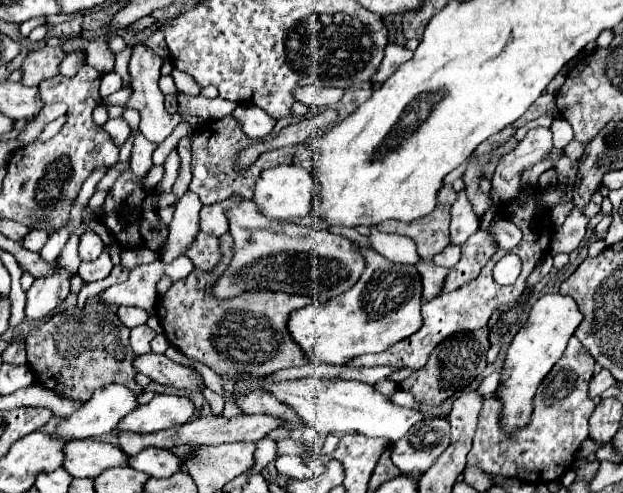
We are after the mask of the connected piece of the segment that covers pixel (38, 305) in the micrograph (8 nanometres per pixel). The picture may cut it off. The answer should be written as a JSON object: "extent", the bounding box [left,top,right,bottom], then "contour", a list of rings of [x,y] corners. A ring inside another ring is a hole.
{"extent":[25,223,111,321],"contour":[[[82,223],[77,229],[73,229],[73,233],[69,235],[69,239],[67,239],[67,243],[65,243],[65,247],[63,247],[63,251],[59,255],[59,257],[65,255],[63,263],[59,263],[59,257],[57,257],[55,259],[55,273],[47,275],[47,277],[35,279],[35,283],[27,291],[27,305],[25,305],[27,319],[35,319],[35,321],[45,319],[69,295],[71,277],[77,273],[77,267],[81,263],[81,259],[77,255],[79,237],[88,230],[96,233],[106,233],[106,245],[111,243],[111,233],[102,223],[94,228],[90,228]]]}

